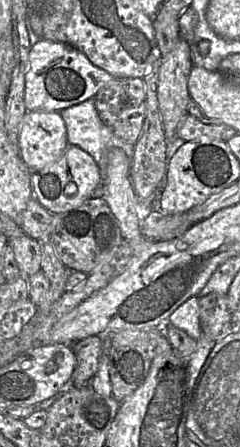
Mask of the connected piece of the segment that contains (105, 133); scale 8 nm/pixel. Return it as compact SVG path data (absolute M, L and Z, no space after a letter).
M93 98L83 101L79 104L73 105L71 107L65 108L60 111L60 114L66 125L68 146L69 145L78 146L87 153L89 153L94 158L94 160L96 161L102 172L102 184L103 184L103 172L107 164L107 153L111 148L121 146L123 145L123 143L118 137L114 135L113 131L102 122L96 110Z

